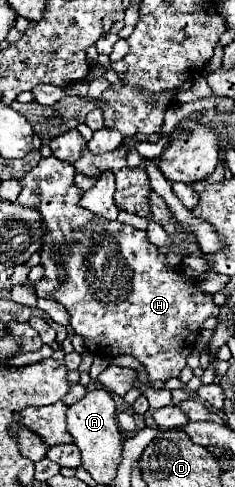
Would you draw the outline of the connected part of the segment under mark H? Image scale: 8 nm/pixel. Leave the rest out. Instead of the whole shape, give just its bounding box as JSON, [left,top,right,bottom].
[19,156,219,388]

